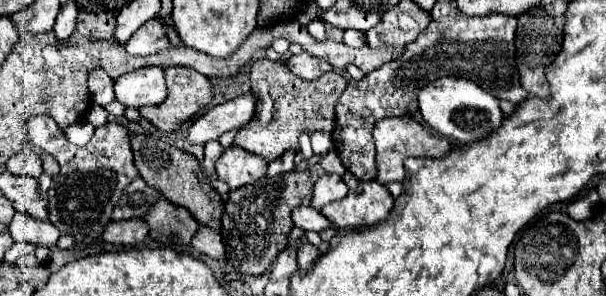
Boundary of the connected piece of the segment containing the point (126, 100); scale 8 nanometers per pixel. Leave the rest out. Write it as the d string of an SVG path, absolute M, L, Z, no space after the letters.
M141 67L115 79L115 99L125 107L159 105L167 97L165 75L161 67Z

